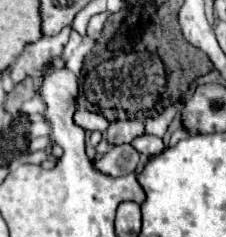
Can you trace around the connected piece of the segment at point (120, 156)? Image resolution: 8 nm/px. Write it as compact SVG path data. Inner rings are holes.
M118 145L104 157L94 159L94 167L110 177L122 177L134 173L134 169L138 167L138 151L132 145Z

